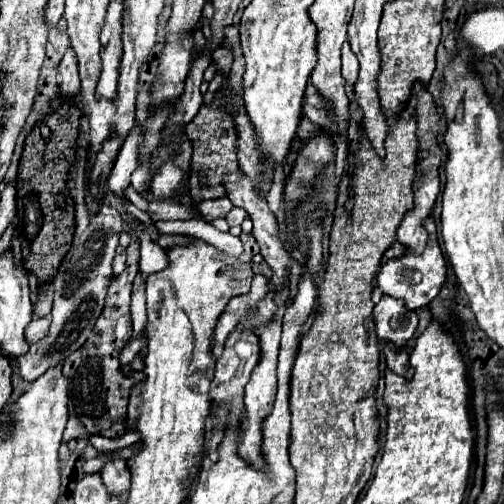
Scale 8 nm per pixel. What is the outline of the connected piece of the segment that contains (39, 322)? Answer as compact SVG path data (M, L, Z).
M48 317L30 321L30 325L28 325L26 331L24 331L26 341L28 341L28 343L36 343L36 341L40 341L40 339L48 333L48 327L50 327L50 319L48 319Z

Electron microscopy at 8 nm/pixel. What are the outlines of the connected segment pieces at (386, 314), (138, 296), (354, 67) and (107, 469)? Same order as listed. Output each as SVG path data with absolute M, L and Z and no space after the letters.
M384 295L376 307L376 333L382 341L404 345L408 339L414 337L418 327L418 315L414 311L406 311L402 301Z
M138 273L134 287L132 287L132 321L134 321L134 335L140 337L146 327L146 293L144 293L146 279Z
M344 43L344 47L342 47L342 77L346 79L346 93L352 95L352 87L358 77L358 59L350 51L348 43Z
M108 459L100 471L102 481L108 489L108 493L120 495L122 499L126 499L128 487L130 487L130 471L124 459Z

